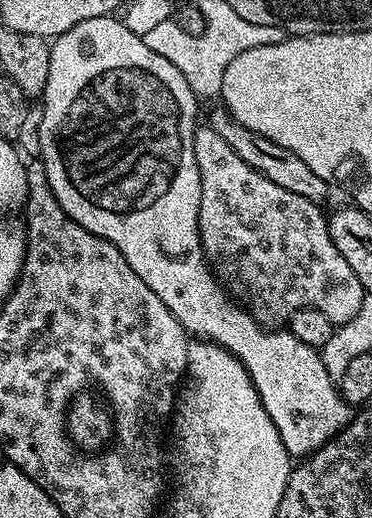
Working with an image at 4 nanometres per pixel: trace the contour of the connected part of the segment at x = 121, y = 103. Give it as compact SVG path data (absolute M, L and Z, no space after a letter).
M117 16L83 20L79 24L75 24L75 28L67 28L67 32L52 39L49 50L50 64L48 65L46 86L39 97L41 123L37 126L37 142L41 145L39 161L45 165L47 180L51 184L51 192L55 192L55 200L59 200L59 208L63 208L63 212L67 212L67 216L71 216L71 220L75 220L75 224L87 228L87 232L91 232L95 236L107 240L115 248L119 248L123 260L127 260L127 264L131 264L131 268L135 268L135 276L139 276L139 280L143 280L143 284L147 284L147 288L151 288L151 292L155 292L155 296L159 296L159 300L163 300L163 304L167 304L171 316L175 316L175 320L179 320L179 324L185 329L186 334L194 339L213 342L216 346L221 346L243 364L243 368L249 373L259 392L259 400L263 404L267 416L271 418L271 424L275 424L275 428L283 440L283 448L287 448L290 456L297 460L304 459L314 450L318 450L320 446L331 441L332 438L336 438L350 420L351 407L348 402L342 400L338 383L327 372L321 359L320 349L303 344L303 340L295 340L295 336L289 333L288 329L266 328L257 323L246 312L244 306L238 304L226 293L221 283L218 282L213 269L209 266L209 261L205 259L203 244L199 236L201 177L199 176L199 164L195 164L195 152L193 151L193 131L199 125L199 119L197 119L199 99L187 84L187 80L183 80L183 72L179 72L179 68L175 68L175 64L171 64L171 60L163 60L163 56L159 56L159 52L151 52L151 48L147 48L144 37L131 32L131 28L127 28L125 21Z

